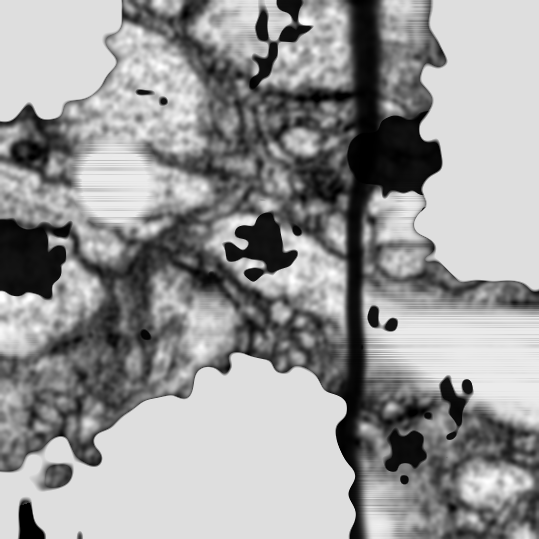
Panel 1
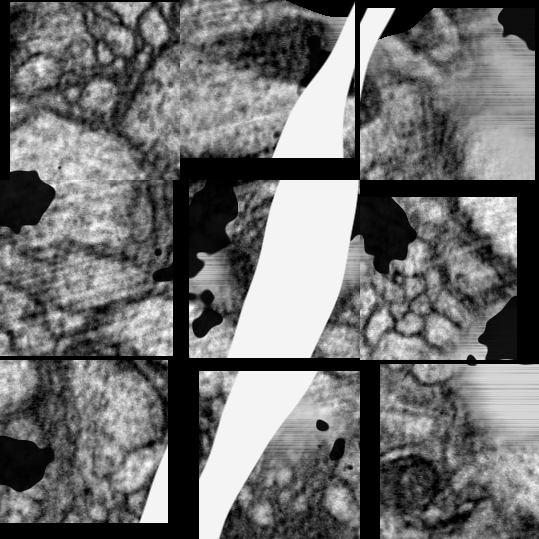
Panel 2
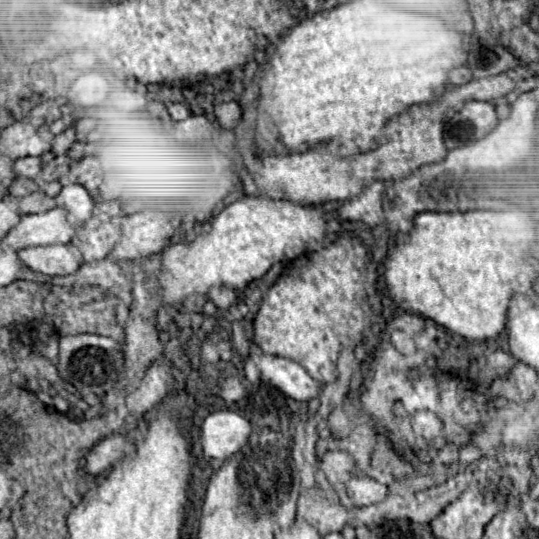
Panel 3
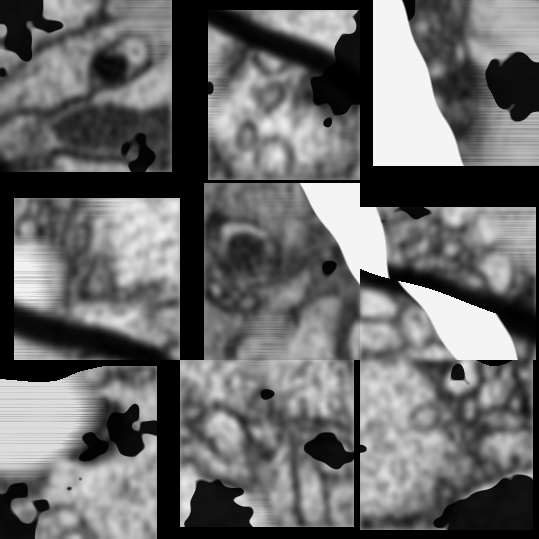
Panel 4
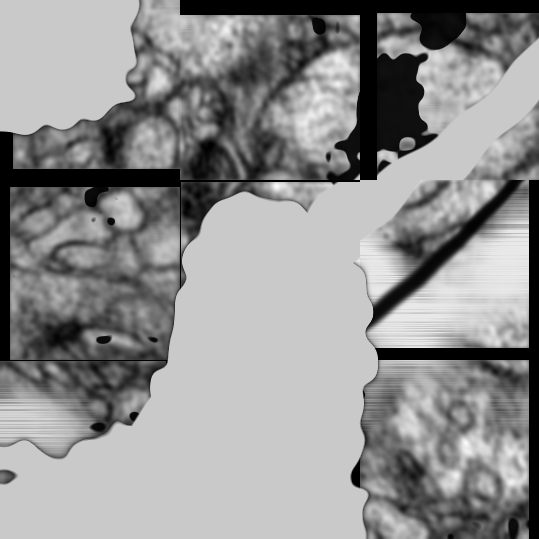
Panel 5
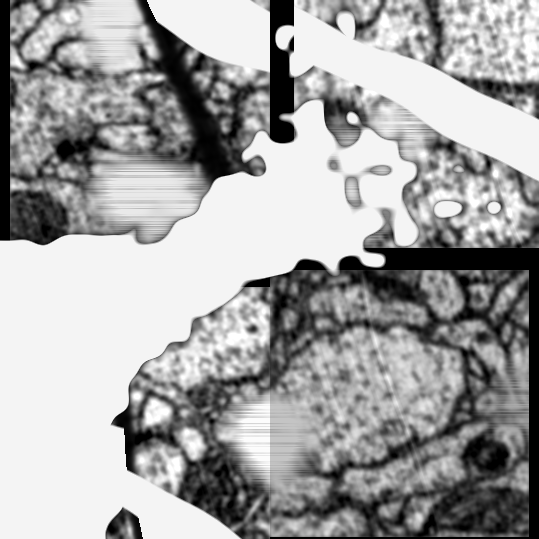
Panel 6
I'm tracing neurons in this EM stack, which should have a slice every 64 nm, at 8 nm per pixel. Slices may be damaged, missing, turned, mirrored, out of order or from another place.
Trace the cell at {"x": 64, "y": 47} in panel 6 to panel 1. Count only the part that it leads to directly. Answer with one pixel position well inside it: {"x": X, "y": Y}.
{"x": 398, "y": 261}

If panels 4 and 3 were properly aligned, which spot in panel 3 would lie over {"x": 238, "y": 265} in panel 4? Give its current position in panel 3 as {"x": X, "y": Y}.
{"x": 82, "y": 377}

